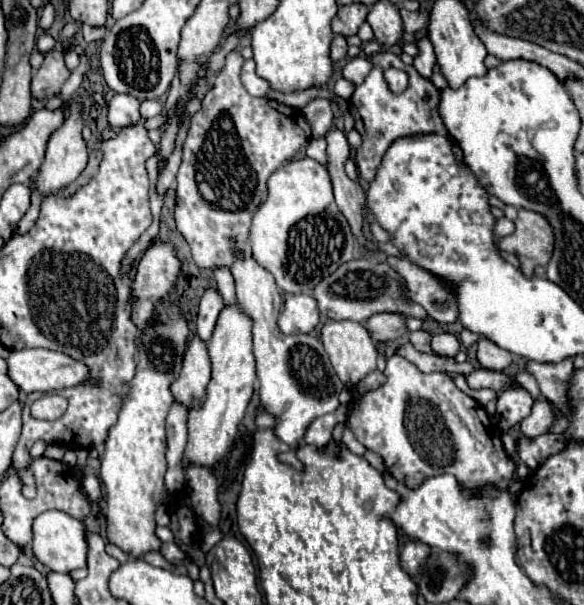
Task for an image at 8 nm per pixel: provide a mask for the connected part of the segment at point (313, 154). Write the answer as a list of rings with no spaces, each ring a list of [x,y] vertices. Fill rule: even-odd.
[[[313,138],[313,140],[307,142],[305,152],[307,152],[309,158],[313,158],[313,160],[317,160],[317,162],[321,162],[321,164],[325,166],[325,160],[327,160],[327,158],[325,158],[325,146],[327,146],[327,144],[325,144],[323,138],[317,138],[317,140]]]

